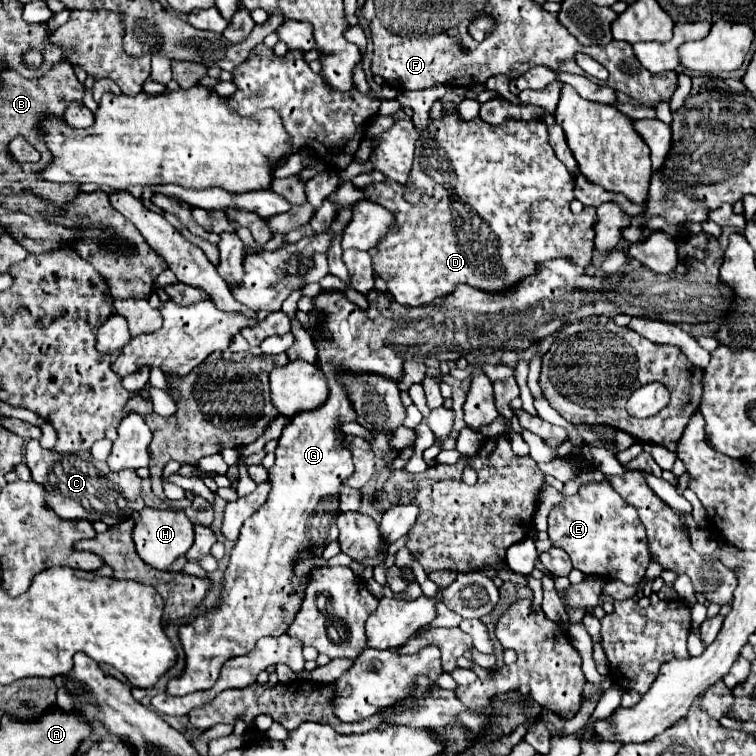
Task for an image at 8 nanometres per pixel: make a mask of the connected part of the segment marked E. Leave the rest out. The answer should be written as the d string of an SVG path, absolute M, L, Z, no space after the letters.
M606 477L602 481L588 481L580 485L576 495L570 495L566 501L556 505L550 511L548 517L548 539L552 541L554 547L560 547L568 553L572 559L574 569L580 569L584 575L596 575L604 581L618 579L626 585L638 585L646 573L646 567L650 563L650 553L648 553L648 539L644 525L638 517L638 511L634 505L626 503L610 483L606 483Z

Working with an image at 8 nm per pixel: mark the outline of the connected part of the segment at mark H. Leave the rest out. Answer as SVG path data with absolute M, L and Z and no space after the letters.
M144 507L140 511L140 517L138 517L138 523L134 527L134 543L136 543L136 553L140 555L140 559L144 563L148 563L150 567L158 569L158 571L168 571L170 565L188 553L188 549L192 547L194 543L194 529L192 529L192 523L190 519L182 513L182 511L170 511L170 509L150 509L150 507Z

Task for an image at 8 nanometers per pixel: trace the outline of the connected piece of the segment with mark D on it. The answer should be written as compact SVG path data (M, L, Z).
M446 107L444 109L444 119L442 121L430 121L428 129L422 131L418 141L416 141L416 157L414 157L410 181L406 185L400 185L400 183L394 183L392 179L384 179L382 183L368 185L364 191L366 191L366 197L370 197L370 201L376 201L382 207L386 207L396 219L390 233L378 243L380 253L372 261L374 261L374 271L388 283L388 291L402 305L428 305L434 299L452 293L458 283L470 283L472 287L478 287L482 291L502 291L502 289L518 283L518 279L522 279L526 275L532 275L536 271L536 265L546 261L546 259L570 257L580 267L588 267L592 263L592 249L594 249L593 223L596 208L584 207L582 212L578 214L570 211L570 203L574 201L574 175L568 173L564 163L556 159L554 149L548 143L548 127L542 121L530 121L530 123L508 121L500 127L488 125L482 119L462 123L456 115L456 109Z

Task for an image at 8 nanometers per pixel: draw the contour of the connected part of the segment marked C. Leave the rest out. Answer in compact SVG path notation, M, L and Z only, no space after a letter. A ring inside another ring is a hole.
M28 441L26 465L32 471L32 479L46 487L46 503L62 519L86 519L90 523L104 521L108 527L112 527L144 507L140 499L142 481L136 471L126 469L114 473L110 467L106 467L106 463L92 459L90 451L62 455L42 449L40 441Z

